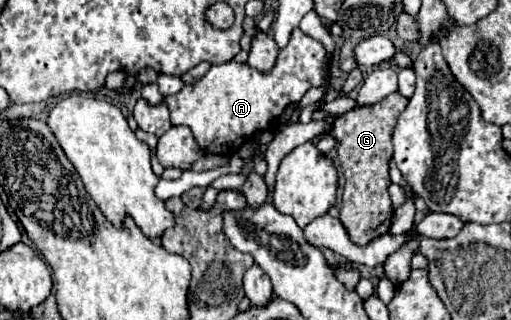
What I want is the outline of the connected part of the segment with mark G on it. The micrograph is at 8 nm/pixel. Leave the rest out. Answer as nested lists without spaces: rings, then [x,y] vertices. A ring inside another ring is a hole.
[[[391,93],[377,105],[355,107],[349,113],[335,117],[331,127],[321,135],[313,137],[311,143],[319,143],[325,135],[337,139],[337,157],[345,175],[343,189],[343,207],[341,207],[341,223],[353,245],[367,245],[373,239],[385,235],[393,221],[393,205],[387,193],[389,179],[389,161],[393,155],[391,133],[397,125],[397,117],[407,107],[407,99],[399,93]]]

